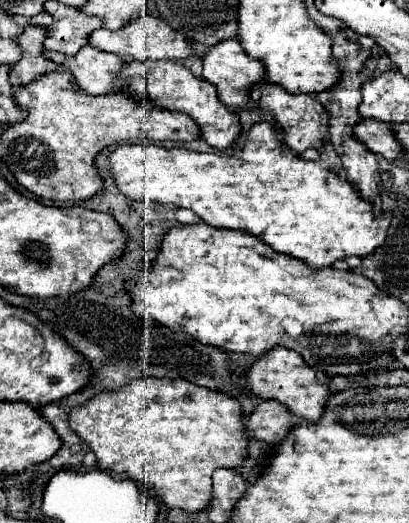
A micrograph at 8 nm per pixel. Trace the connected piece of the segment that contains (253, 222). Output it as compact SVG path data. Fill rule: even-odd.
M256 123L252 125L252 129L248 131L246 135L246 141L244 141L244 147L238 149L238 151L232 151L230 155L222 153L196 153L196 151L188 151L188 149L164 149L164 147L156 147L156 145L120 145L118 149L110 151L106 155L106 167L110 171L110 175L114 177L114 183L116 187L120 189L120 193L124 193L128 199L134 199L134 201L156 201L156 203L162 203L162 205L174 205L174 207L188 207L192 209L202 221L206 221L208 225L212 227L224 227L224 229L238 229L238 231L246 231L258 239L262 239L264 243L268 243L274 251L278 253L284 253L284 255L292 255L292 257L298 257L302 261L306 261L310 267L314 269L320 269L320 267L330 267L334 261L340 261L344 257L352 257L352 255L370 255L376 247L382 245L382 241L386 239L386 229L390 225L390 215L378 215L374 213L374 207L370 201L364 201L364 199L358 199L358 193L354 187L350 187L350 183L344 179L340 179L334 171L330 169L322 169L318 167L314 161L306 161L302 159L300 155L290 155L290 153L284 153L282 151L282 139L280 135L276 133L276 129L270 125L270 123Z

